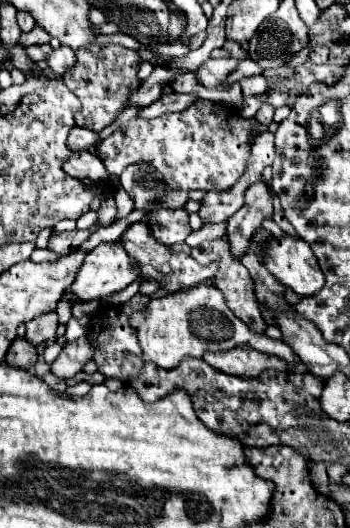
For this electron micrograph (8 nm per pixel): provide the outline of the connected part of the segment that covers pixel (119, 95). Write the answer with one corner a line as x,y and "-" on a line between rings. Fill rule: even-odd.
120,45
82,47
76,51
76,57
76,65
64,75
66,85
82,103
80,113
76,113
76,123
100,133
118,117
122,109
126,109
126,105
130,103
130,95
140,87
138,69
142,59
138,59
138,51

